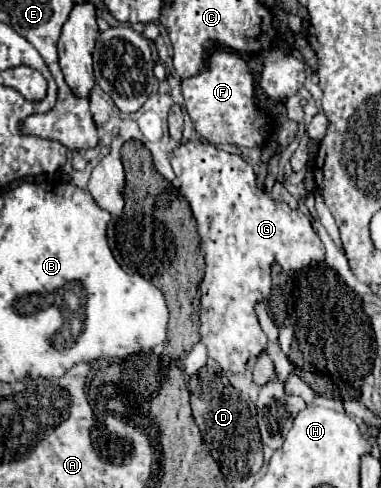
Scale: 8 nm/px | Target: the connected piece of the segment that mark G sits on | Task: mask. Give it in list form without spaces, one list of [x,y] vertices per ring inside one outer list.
[[[188,141],[170,153],[170,163],[182,183],[180,191],[188,199],[198,223],[200,247],[206,253],[206,269],[200,283],[200,341],[206,345],[208,357],[212,357],[222,367],[222,371],[242,373],[246,369],[246,363],[262,353],[268,343],[264,331],[260,329],[254,307],[256,303],[270,297],[270,265],[278,261],[284,269],[297,274],[306,267],[324,261],[324,245],[314,233],[310,219],[302,211],[290,209],[288,203],[272,201],[256,185],[254,169],[240,155],[218,151],[210,143]]]

